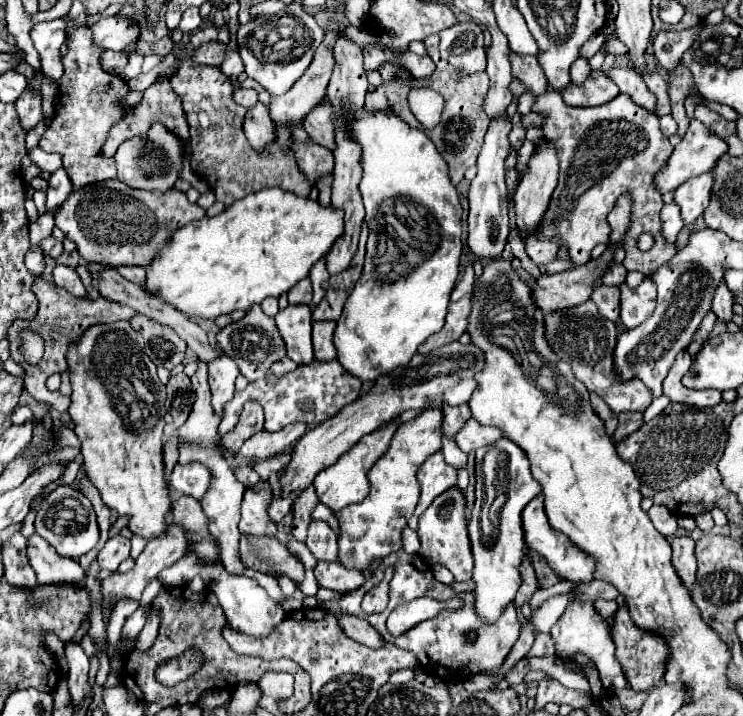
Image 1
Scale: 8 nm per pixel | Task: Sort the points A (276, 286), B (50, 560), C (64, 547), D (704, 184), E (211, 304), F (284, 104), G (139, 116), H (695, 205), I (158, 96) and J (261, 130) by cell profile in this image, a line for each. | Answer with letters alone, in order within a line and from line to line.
A E
B
C
D H
F
G I
J

